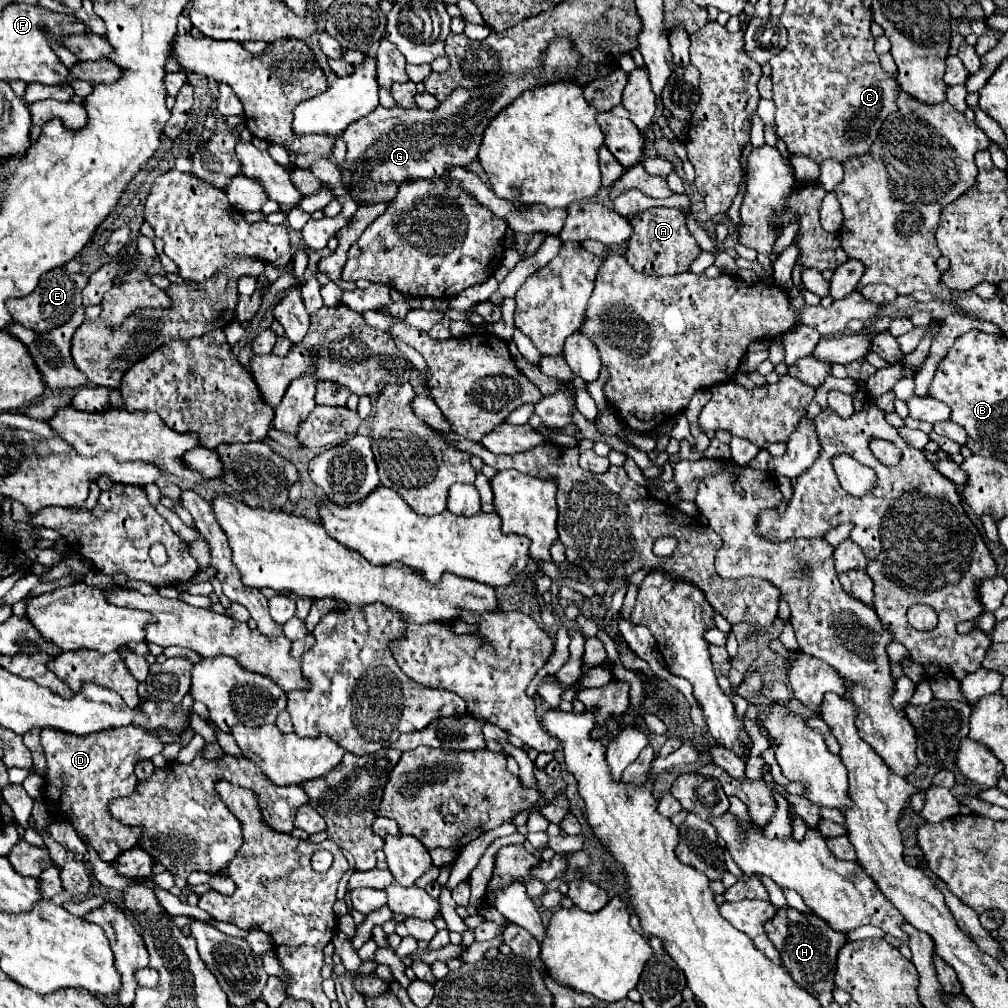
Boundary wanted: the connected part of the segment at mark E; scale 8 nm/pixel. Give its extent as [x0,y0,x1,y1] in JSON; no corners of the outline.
[7,267,87,333]

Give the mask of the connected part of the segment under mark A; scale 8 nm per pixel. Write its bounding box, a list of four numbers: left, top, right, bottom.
[627,207,701,275]

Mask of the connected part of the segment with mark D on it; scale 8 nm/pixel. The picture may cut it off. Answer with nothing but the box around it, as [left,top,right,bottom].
[41,727,165,863]

